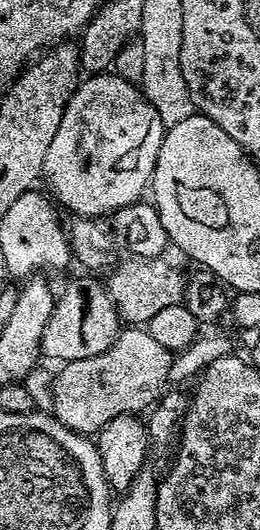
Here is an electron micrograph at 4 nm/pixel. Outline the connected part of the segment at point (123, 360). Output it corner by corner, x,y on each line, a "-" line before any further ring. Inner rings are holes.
121,329
119,336
110,344
110,348
106,348
104,352
98,352
98,356
63,363
59,367
60,371
55,371
52,379
51,413
55,414
59,422
66,424
66,428
76,430
79,434
95,435
110,420
114,420
114,416
139,415
140,410
147,411
153,405
151,402
159,396
160,389
168,382
168,373
172,370
172,358
174,358
173,351
158,344
158,340
154,340
154,336
150,336
147,329

